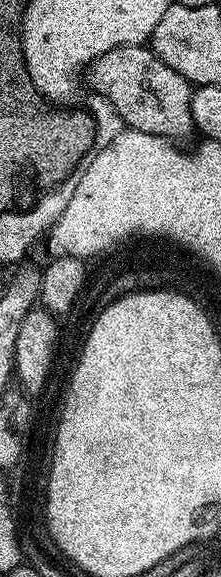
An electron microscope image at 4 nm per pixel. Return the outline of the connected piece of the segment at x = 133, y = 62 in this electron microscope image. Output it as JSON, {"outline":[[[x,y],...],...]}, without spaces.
{"outline":[[[124,44],[107,54],[103,54],[98,60],[93,61],[93,88],[98,97],[111,102],[111,105],[121,115],[122,125],[126,129],[142,132],[143,134],[155,134],[164,136],[167,140],[181,142],[184,136],[194,135],[193,127],[193,89],[183,74],[175,74],[167,62],[163,62],[152,50],[152,47],[139,44]]]}

